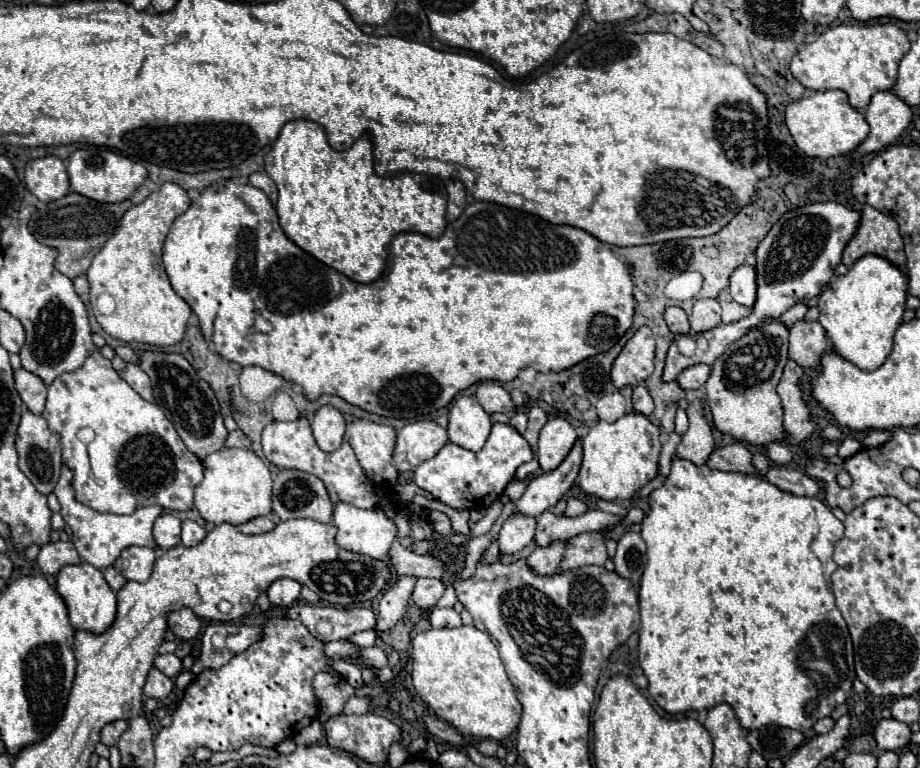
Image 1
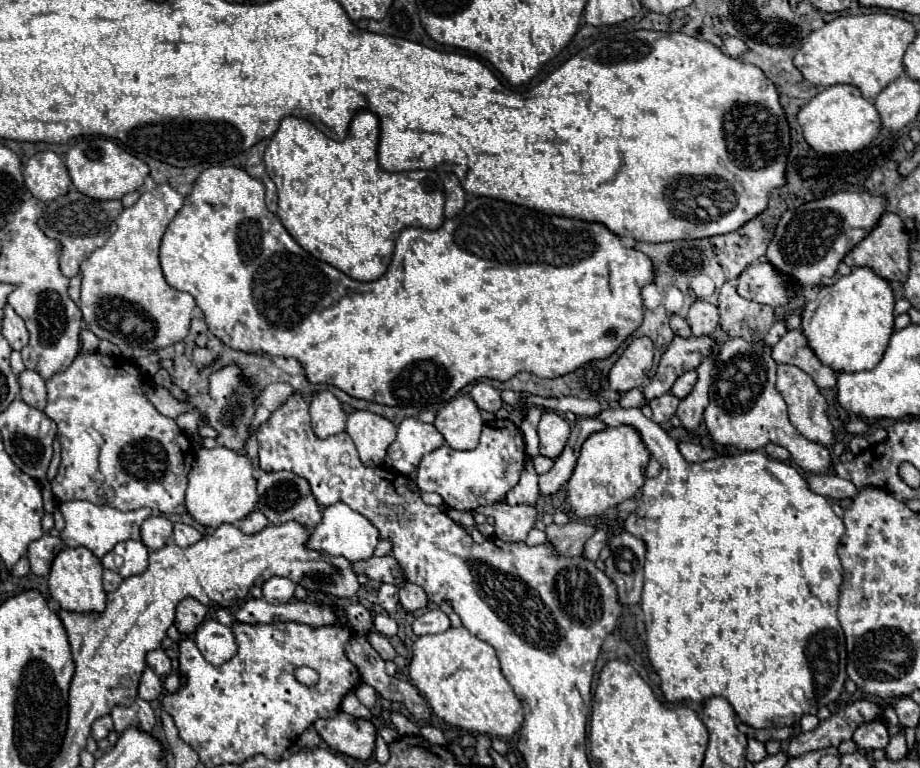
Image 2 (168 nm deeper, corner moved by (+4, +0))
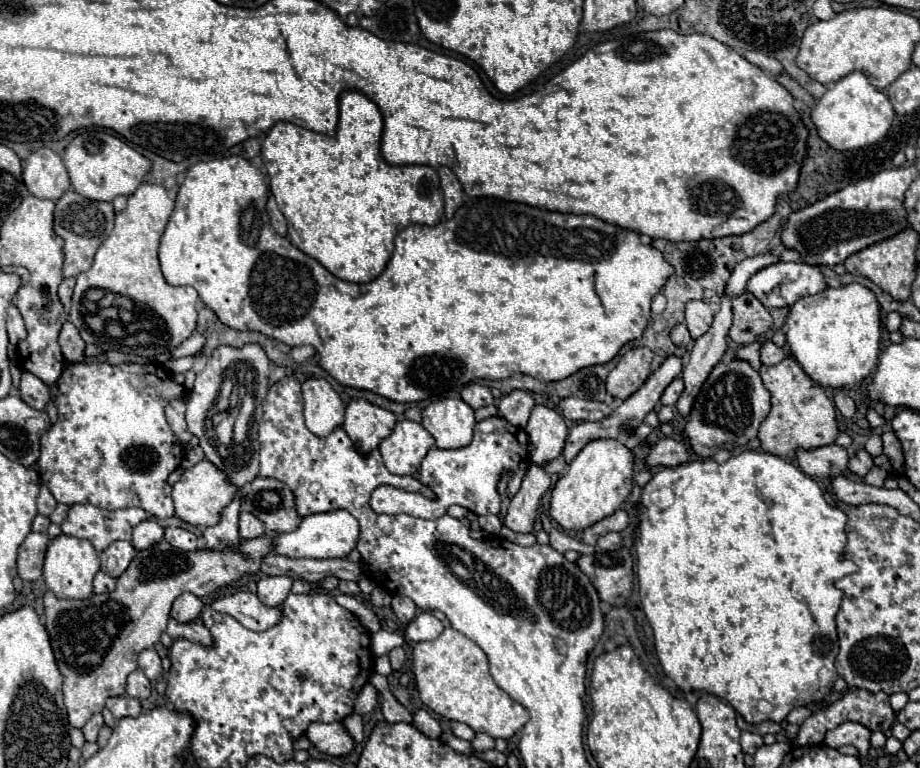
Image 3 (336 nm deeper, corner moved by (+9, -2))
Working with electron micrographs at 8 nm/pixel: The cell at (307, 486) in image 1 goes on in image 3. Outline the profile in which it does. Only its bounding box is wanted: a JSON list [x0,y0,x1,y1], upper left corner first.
[245,477,299,533]

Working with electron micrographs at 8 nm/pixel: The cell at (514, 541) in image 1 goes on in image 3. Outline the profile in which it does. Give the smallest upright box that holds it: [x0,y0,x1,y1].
[505,465,551,533]

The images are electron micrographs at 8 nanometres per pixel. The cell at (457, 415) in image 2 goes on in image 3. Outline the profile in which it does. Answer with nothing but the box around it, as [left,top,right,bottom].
[421,399,473,449]

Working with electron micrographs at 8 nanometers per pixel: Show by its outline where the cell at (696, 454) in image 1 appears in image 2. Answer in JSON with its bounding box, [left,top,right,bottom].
[676,355,714,433]

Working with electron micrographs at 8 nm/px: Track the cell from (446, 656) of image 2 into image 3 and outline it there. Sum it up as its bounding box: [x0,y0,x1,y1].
[413,627,529,739]

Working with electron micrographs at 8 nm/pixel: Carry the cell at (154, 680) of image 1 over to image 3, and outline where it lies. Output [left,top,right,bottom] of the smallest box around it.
[125,669,151,699]

